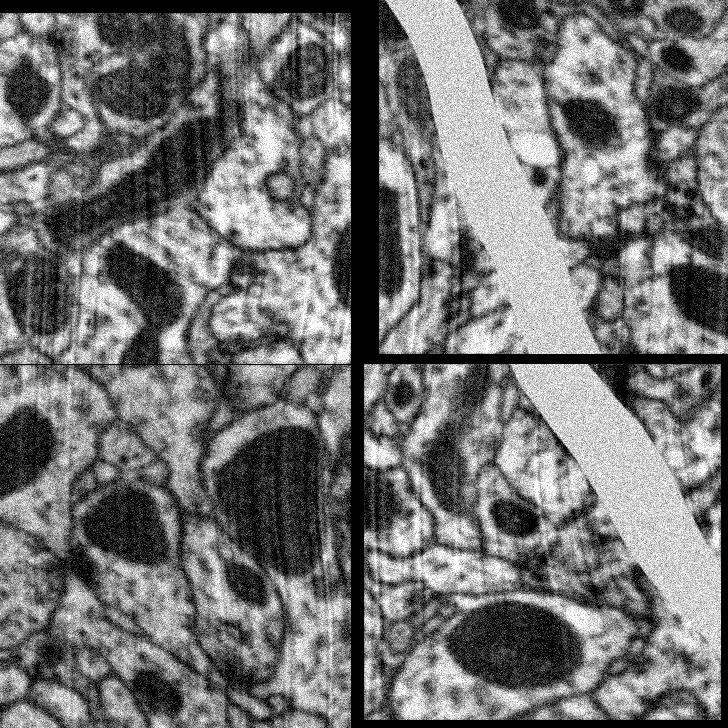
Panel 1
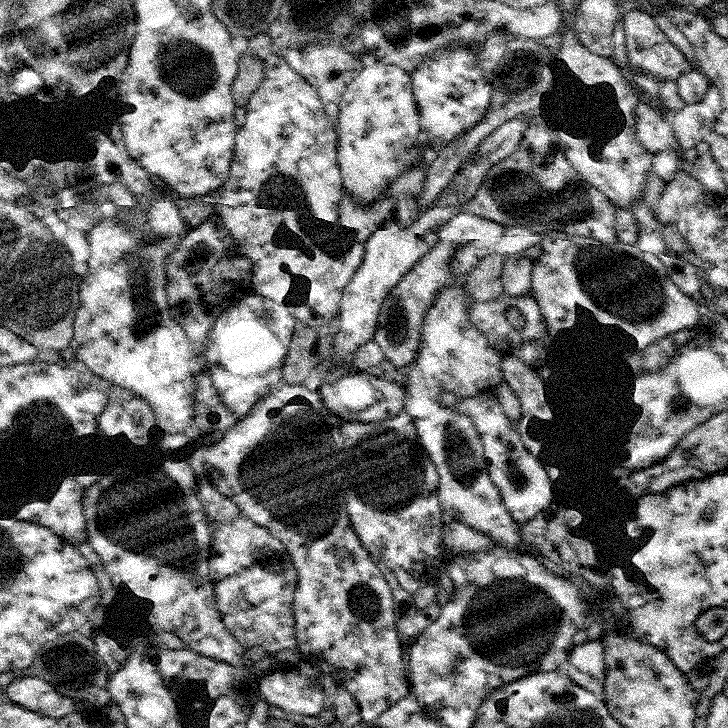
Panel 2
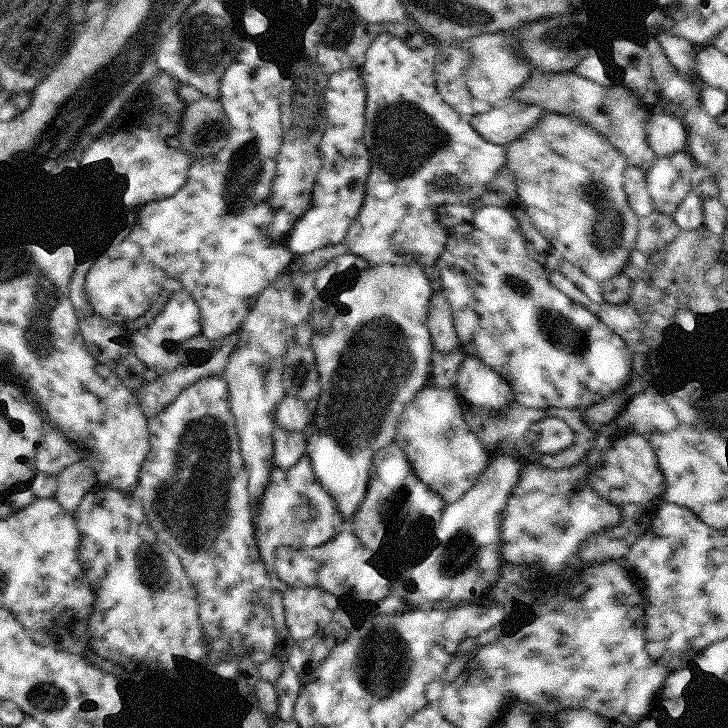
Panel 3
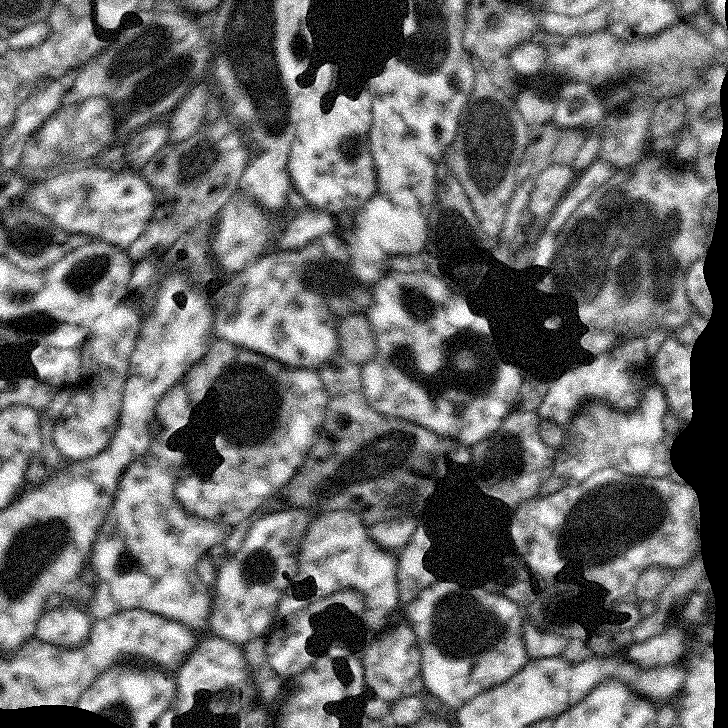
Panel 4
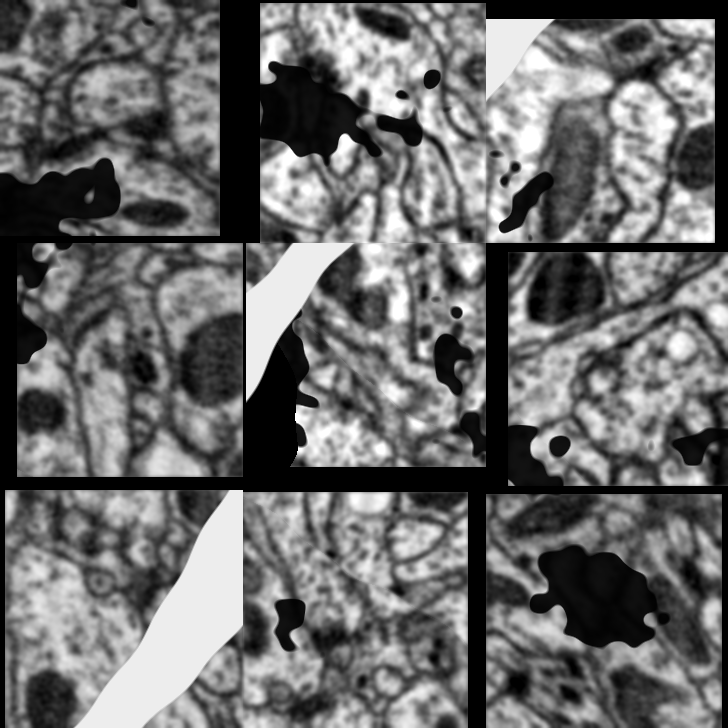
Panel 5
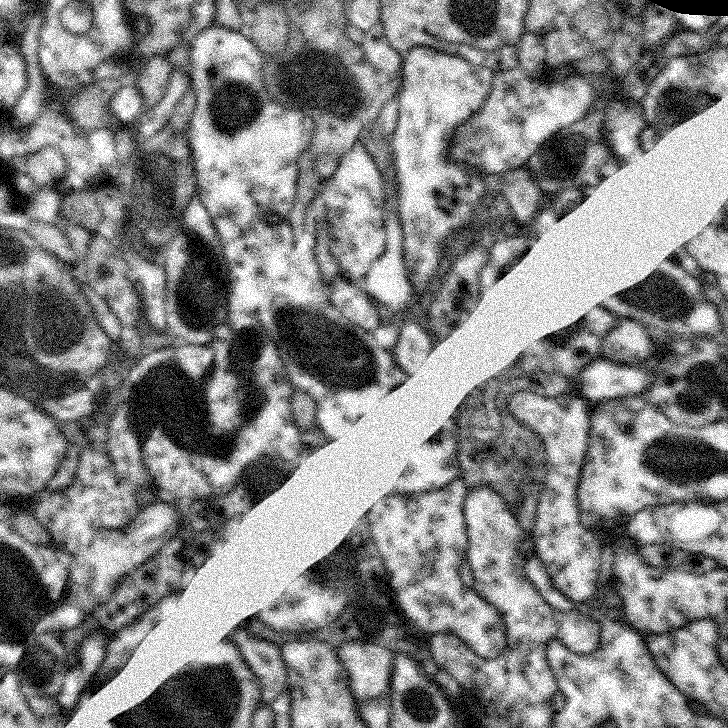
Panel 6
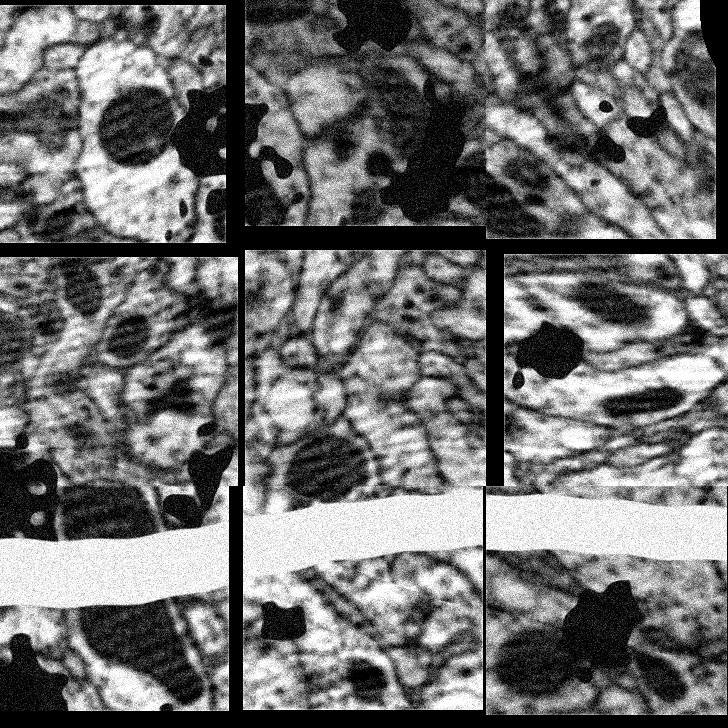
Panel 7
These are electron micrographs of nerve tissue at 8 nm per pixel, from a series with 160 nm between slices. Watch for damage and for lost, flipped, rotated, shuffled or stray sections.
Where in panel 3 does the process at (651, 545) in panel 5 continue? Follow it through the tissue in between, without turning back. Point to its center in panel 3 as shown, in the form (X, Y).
(620, 115)

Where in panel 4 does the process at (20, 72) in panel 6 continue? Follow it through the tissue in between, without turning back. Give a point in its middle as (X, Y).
(634, 18)

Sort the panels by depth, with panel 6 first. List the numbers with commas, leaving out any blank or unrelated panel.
6, 4, 7, 2, 1, 3, 5

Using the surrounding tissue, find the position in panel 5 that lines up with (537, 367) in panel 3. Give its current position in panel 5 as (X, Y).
(370, 94)

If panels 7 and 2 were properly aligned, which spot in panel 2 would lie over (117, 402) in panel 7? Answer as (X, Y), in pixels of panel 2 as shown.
(185, 369)

